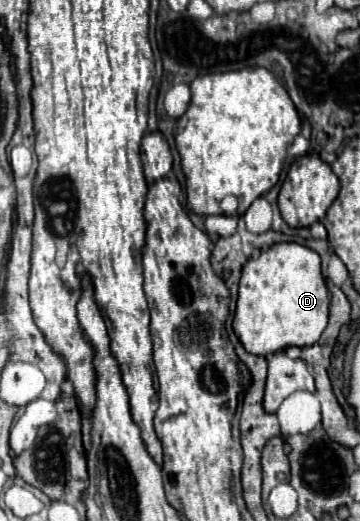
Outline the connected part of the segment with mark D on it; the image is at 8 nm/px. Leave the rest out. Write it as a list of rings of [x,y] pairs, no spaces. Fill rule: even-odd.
[[[276,243],[242,267],[232,327],[248,353],[264,357],[290,345],[314,345],[328,325],[328,305],[320,255],[298,243]]]

